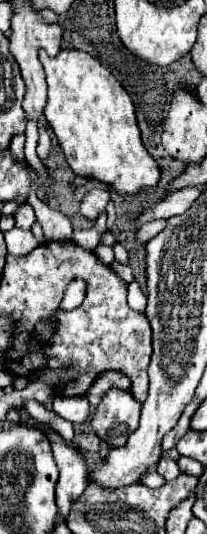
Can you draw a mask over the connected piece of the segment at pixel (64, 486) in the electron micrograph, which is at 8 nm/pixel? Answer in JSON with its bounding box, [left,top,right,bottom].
[52,442,88,516]

